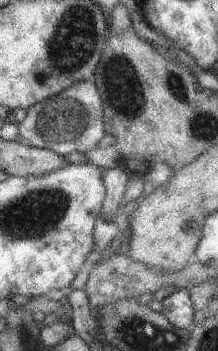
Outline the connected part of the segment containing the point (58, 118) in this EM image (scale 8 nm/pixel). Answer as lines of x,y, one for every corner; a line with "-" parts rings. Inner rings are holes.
91,78
77,82
56,96
43,100
27,109
25,119
17,123
18,132
19,135
21,135
21,139
24,139
24,142
27,142
28,145
48,149
62,156
68,153
75,153
75,151
84,153
91,148
95,148
101,137
106,134
102,113
102,101
96,88
96,83
93,78

